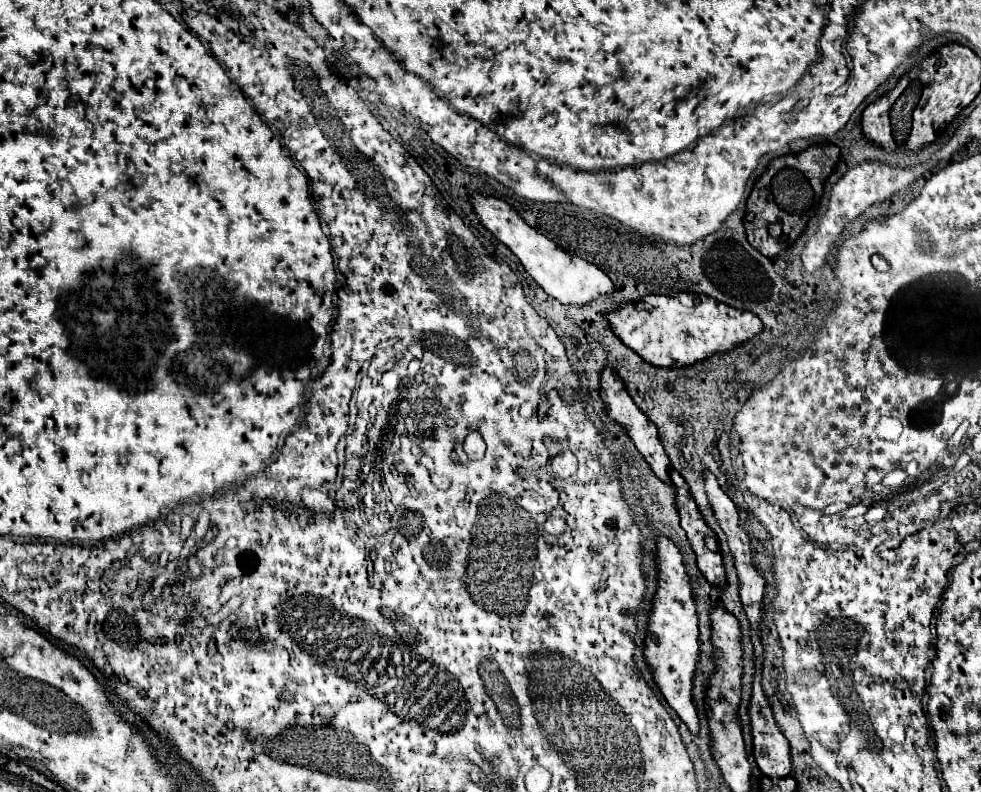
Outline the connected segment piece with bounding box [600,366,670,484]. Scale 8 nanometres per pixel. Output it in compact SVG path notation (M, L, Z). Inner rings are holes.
M610 366L600 372L600 398L602 398L604 406L606 406L606 414L610 416L610 420L614 420L616 424L620 424L620 426L626 430L626 434L632 438L632 442L634 442L634 446L638 448L638 452L646 458L646 462L650 464L650 468L654 470L654 474L656 474L662 482L670 484L670 476L668 476L668 472L670 472L670 460L668 460L668 456L666 456L666 452L664 452L664 448L662 448L662 444L660 444L656 426L654 426L654 424L646 418L646 414L634 404L634 400L632 400L630 394L626 392L622 380L620 380L618 374L614 372L614 368L610 368Z

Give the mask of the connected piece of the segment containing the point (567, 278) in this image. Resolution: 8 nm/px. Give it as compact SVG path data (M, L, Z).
M472 192L470 194L470 206L472 206L474 214L478 216L480 224L486 230L490 230L496 236L496 240L506 244L518 256L524 270L534 278L534 282L548 296L560 300L562 304L584 306L584 304L590 304L596 296L602 296L602 294L608 294L614 290L612 280L598 266L586 262L584 258L578 258L576 254L562 250L550 238L536 232L532 226L528 226L522 220L522 216L506 200L500 200L494 196L484 196L480 192Z

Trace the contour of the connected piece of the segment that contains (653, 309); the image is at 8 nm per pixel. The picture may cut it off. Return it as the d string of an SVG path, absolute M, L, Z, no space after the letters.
M678 292L676 296L648 294L636 302L608 312L606 320L612 332L656 366L688 366L706 360L716 352L732 350L736 344L750 340L762 330L762 322L754 312L732 308L710 296L694 292Z

